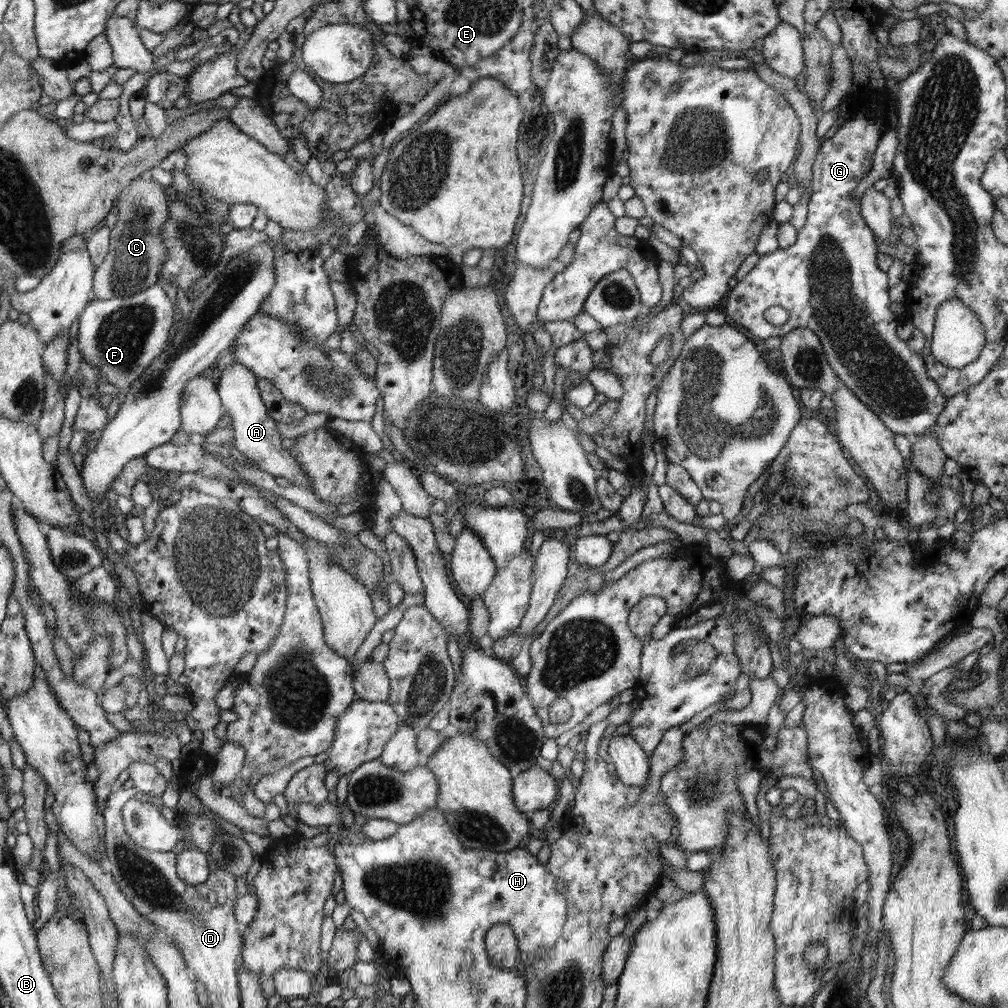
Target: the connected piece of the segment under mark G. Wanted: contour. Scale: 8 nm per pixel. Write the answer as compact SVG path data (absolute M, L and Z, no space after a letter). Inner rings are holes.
M868 76L869 81L865 87L862 94L851 94L853 97L853 104L850 109L850 114L852 119L850 122L843 124L839 127L837 132L833 137L829 139L824 139L819 153L813 162L812 172L813 177L811 180L810 191L812 197L808 202L808 213L805 225L798 231L797 239L794 245L787 249L778 249L771 254L763 254L758 260L757 264L744 276L740 281L737 282L736 287L732 288L728 292L728 300L726 301L726 306L722 308L723 314L730 317L734 322L742 325L744 328L748 329L748 335L755 337L757 339L768 339L779 337L782 338L788 333L792 332L796 328L806 328L820 340L821 346L825 351L826 361L836 372L838 379L843 382L843 384L854 393L854 396L861 400L868 408L875 412L882 422L893 432L898 434L904 434L908 438L912 435L919 435L931 430L931 426L936 422L937 416L942 412L944 408L946 397L942 395L938 385L934 383L934 380L928 376L928 370L925 367L924 358L920 357L918 353L914 353L910 347L908 347L908 342L900 340L896 335L898 322L896 322L897 317L893 309L893 303L888 297L888 275L886 271L880 269L876 264L876 254L878 254L877 240L875 239L872 229L866 224L866 221L862 218L859 202L856 201L856 197L852 195L852 190L856 188L856 185L860 180L864 179L866 176L865 170L870 167L870 160L875 153L877 144L879 143L879 138L884 134L880 129L881 125L884 124L886 118L883 117L882 108L879 105L880 96L878 93L874 92L874 89L870 84L870 76ZM771 306L780 306L788 313L790 313L789 320L782 324L782 326L773 326L770 322L767 322L764 318L764 312Z

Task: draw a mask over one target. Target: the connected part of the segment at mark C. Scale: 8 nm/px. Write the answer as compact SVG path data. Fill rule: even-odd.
M150 173L137 176L120 199L120 213L110 233L109 253L95 270L94 294L96 300L129 297L146 291L158 282L158 270L163 266L167 248L161 237L161 228L168 218L168 194L152 179Z

